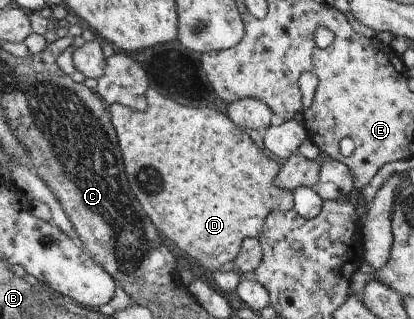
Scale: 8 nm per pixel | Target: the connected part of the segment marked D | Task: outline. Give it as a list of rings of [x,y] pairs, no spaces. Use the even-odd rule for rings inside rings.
[[[152,87],[148,88],[146,96],[148,106],[145,111],[129,109],[121,104],[111,106],[111,121],[114,121],[115,129],[118,130],[119,145],[122,157],[125,159],[126,173],[129,178],[130,188],[143,205],[146,214],[154,222],[159,233],[163,233],[169,241],[173,241],[181,251],[185,251],[189,257],[198,261],[206,270],[216,272],[224,271],[232,266],[234,259],[239,255],[241,244],[245,238],[257,238],[263,229],[266,217],[273,210],[287,211],[294,207],[294,192],[275,185],[274,179],[279,173],[279,165],[275,159],[269,159],[265,153],[251,140],[245,129],[235,125],[229,116],[209,107],[190,107],[181,105],[169,97],[163,96]]]

